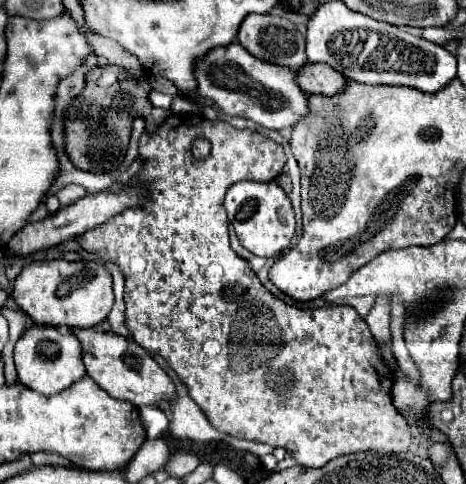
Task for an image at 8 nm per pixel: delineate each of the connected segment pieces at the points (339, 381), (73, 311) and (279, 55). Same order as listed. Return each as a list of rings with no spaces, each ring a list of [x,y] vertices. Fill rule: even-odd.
[[[172,114],[158,126],[158,130],[154,134],[144,132],[140,136],[138,152],[140,152],[140,160],[142,160],[142,170],[130,182],[138,182],[140,186],[144,186],[148,190],[144,206],[134,206],[134,208],[122,210],[112,220],[76,236],[78,244],[86,252],[92,252],[106,262],[114,262],[122,270],[124,280],[126,280],[126,288],[124,288],[126,328],[130,330],[132,338],[140,346],[144,346],[150,354],[160,354],[176,370],[180,380],[188,386],[190,398],[204,410],[204,414],[212,422],[212,426],[224,434],[244,438],[244,440],[264,442],[274,448],[286,448],[298,460],[298,464],[302,464],[306,468],[322,468],[338,456],[352,454],[352,452],[364,452],[364,450],[376,450],[382,454],[406,452],[412,442],[412,430],[410,430],[406,418],[396,412],[392,398],[390,398],[394,374],[388,372],[388,368],[384,366],[384,362],[378,354],[378,344],[372,338],[368,324],[356,314],[356,310],[352,310],[350,306],[332,306],[332,308],[316,308],[316,310],[302,310],[296,306],[288,306],[284,300],[276,298],[268,288],[264,288],[262,282],[258,280],[258,276],[254,274],[254,270],[250,268],[250,264],[230,248],[228,216],[224,210],[226,190],[240,180],[274,180],[286,164],[282,146],[276,144],[274,140],[258,134],[256,130],[248,130],[248,128],[238,130],[232,124],[222,122],[222,120],[210,122],[202,114],[186,114],[186,116]],[[196,138],[204,138],[212,144],[210,154],[202,160],[196,160],[192,156],[192,142]]]
[[[34,260],[26,264],[14,280],[12,298],[18,308],[26,312],[36,324],[66,326],[66,328],[92,328],[106,320],[114,304],[112,278],[98,262],[66,262],[66,260]]]
[[[248,14],[242,20],[242,26],[238,30],[236,40],[250,50],[252,56],[270,62],[270,64],[278,64],[278,66],[286,66],[290,70],[298,70],[300,66],[304,66],[304,62],[308,62],[306,52],[304,52],[304,36],[298,32],[296,24],[292,24],[286,18],[280,16],[272,16],[272,14]]]

